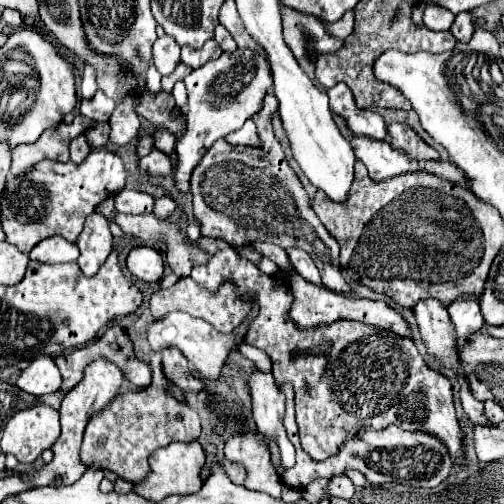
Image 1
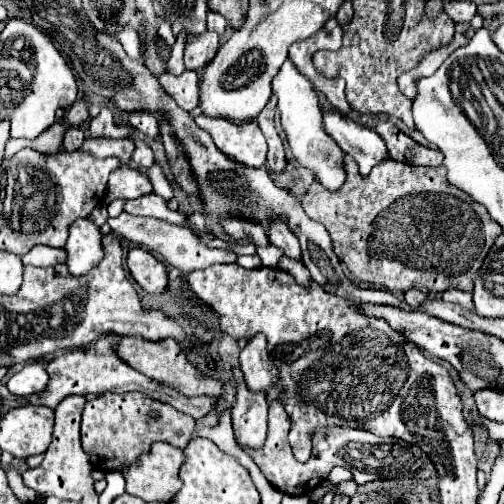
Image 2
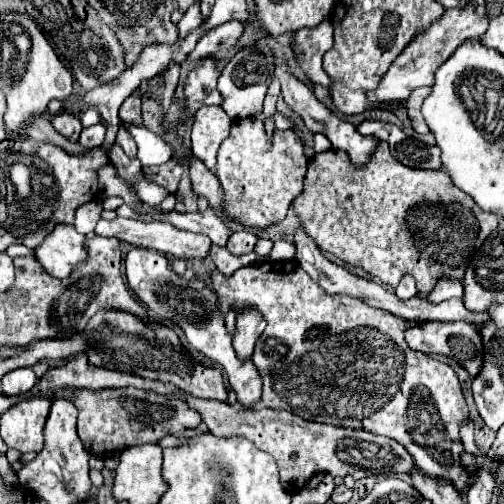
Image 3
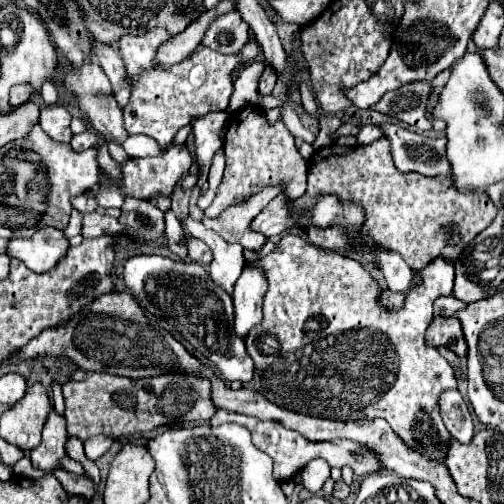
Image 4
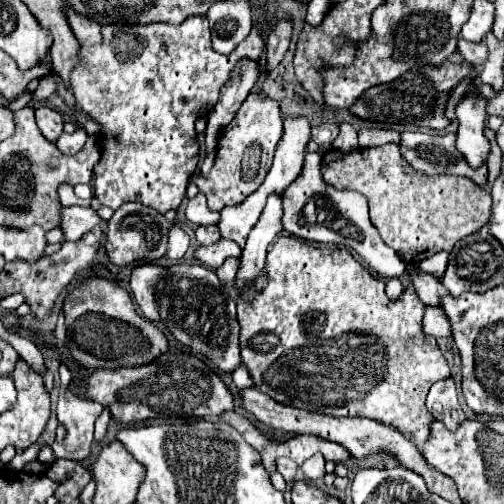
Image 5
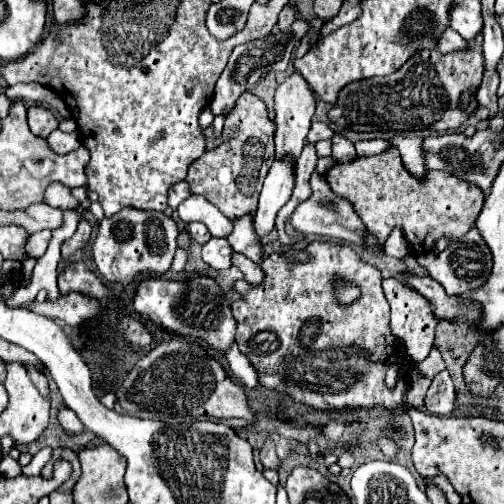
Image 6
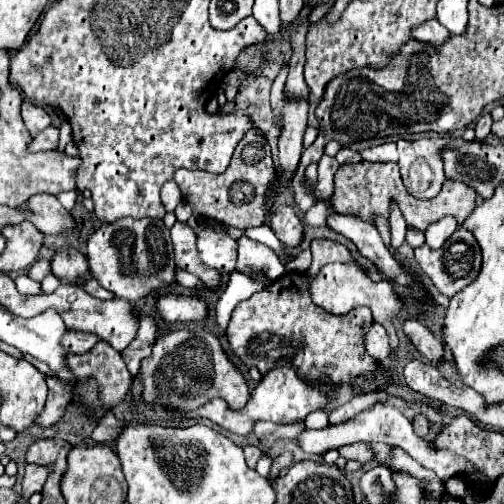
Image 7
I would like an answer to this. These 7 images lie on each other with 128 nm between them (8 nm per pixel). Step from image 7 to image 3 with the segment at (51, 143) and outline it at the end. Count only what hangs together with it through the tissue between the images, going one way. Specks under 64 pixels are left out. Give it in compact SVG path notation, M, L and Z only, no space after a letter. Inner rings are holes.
M102 122L94 124L94 126L88 126L82 130L80 134L80 144L86 146L86 148L92 148L92 146L100 146L104 142L104 136L106 136L106 126Z

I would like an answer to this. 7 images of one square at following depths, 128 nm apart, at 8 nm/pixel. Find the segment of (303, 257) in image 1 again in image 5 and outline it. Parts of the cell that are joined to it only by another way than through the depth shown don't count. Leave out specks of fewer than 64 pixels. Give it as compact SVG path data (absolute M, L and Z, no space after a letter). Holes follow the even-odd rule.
M252 92L240 110L236 112L234 120L222 130L218 140L218 152L212 170L206 176L192 176L192 182L198 184L200 192L208 198L208 208L212 212L220 212L224 206L240 204L248 194L252 194L266 178L268 168L272 166L272 158L276 152L276 144L280 142L280 136L284 134L280 106L276 100L262 100L256 92ZM254 150L260 152L260 160L256 162L248 154L254 154Z

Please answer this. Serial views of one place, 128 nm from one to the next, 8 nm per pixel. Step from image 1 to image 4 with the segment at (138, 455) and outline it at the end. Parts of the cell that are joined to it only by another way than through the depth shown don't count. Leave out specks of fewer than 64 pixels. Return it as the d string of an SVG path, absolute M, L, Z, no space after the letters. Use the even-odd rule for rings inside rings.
M88 372L82 382L66 382L62 386L66 402L66 420L70 436L86 442L98 434L122 438L142 432L152 432L160 426L180 422L206 422L214 416L216 406L210 400L210 382L186 374L166 374L154 378L140 378L130 382L124 376L106 372Z

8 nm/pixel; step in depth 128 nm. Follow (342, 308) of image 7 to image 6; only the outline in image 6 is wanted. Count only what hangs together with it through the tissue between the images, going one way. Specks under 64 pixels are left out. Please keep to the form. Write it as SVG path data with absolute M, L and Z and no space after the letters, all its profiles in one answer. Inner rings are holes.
M398 278L384 280L382 288L384 288L384 296L386 296L386 300L390 302L390 308L392 308L392 320L390 320L392 332L396 336L400 336L400 340L406 344L408 356L412 360L422 362L426 358L428 350L434 344L434 334L436 334L436 326L438 326L438 320L434 316L432 304L424 296L420 296L416 290L412 290L406 284L402 284ZM340 282L338 284L338 300L340 300L340 304L348 304L348 302L352 302L354 298L358 298L360 296L360 289L357 286L350 286L350 284L344 284L344 282Z

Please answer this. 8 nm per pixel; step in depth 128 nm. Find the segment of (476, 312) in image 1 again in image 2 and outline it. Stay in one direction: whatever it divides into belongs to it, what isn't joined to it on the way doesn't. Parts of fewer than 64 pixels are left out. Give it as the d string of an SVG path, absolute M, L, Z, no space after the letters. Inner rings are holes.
M448 290L448 292L444 292L444 294L442 294L442 300L444 300L444 302L460 304L462 308L468 308L468 310L474 310L472 294L470 294L470 292L462 292L462 290Z

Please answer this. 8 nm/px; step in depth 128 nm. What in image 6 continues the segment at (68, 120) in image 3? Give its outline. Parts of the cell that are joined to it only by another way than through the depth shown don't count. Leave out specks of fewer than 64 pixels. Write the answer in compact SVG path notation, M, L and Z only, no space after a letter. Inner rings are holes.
M30 106L28 108L28 126L36 136L46 138L52 130L58 128L58 120L56 116L44 108L44 106Z

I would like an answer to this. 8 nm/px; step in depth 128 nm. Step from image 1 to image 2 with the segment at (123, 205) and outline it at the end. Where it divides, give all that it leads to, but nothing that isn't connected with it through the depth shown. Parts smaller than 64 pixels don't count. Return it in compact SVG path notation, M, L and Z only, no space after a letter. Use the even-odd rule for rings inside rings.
M154 192L144 194L140 198L134 198L134 200L126 200L124 210L128 214L134 214L134 216L154 216L154 218L166 220L170 224L186 226L186 216L182 212L170 210L166 206L166 200L162 196L158 196L158 194L154 194Z

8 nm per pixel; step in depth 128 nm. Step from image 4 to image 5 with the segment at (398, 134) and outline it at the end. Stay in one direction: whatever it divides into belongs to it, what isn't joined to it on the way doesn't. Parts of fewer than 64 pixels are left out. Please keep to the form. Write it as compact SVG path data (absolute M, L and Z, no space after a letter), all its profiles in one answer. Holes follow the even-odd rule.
M402 132L400 154L402 160L416 172L424 174L448 174L466 176L478 186L486 184L486 168L470 168L466 160L454 148L456 134L422 134L422 132Z

